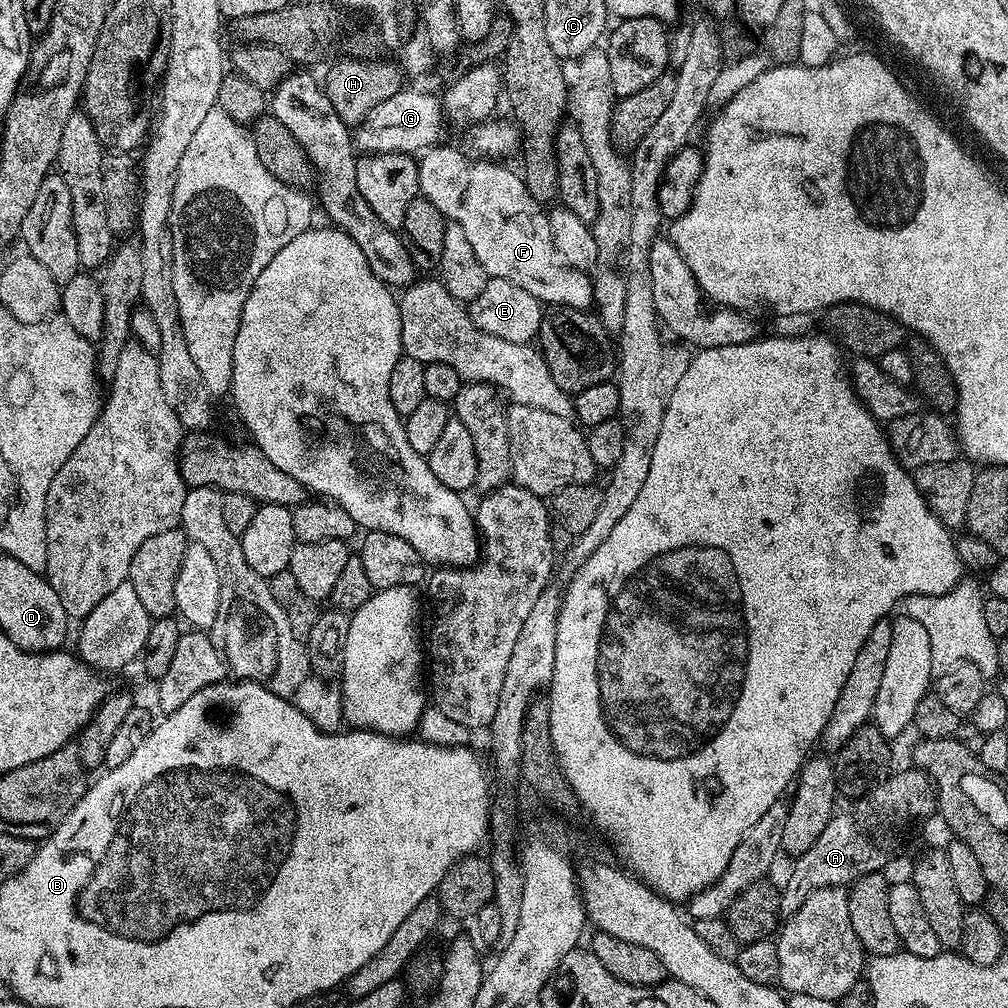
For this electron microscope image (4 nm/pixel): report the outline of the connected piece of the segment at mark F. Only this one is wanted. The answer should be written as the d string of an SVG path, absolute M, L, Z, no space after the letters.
M433 146L419 157L420 196L434 202L434 206L438 206L438 210L444 215L445 221L462 226L478 262L482 262L485 274L489 278L506 278L506 282L522 286L522 290L534 294L534 298L548 306L591 309L594 304L593 281L589 273L569 268L558 259L552 246L548 212L534 199L530 190L526 190L523 175L519 171L511 172L510 169L503 168L500 165L503 163L477 158L467 151L459 152L456 148L444 147Z

